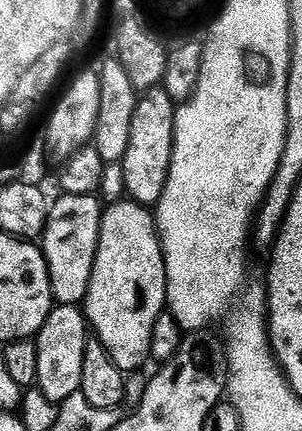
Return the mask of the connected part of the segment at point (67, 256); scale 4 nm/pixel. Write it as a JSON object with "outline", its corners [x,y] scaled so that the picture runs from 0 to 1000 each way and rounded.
{"outline":[[[228,448],[199,455],[199,466],[166,478],[156,499],[156,529],[136,552],[142,594],[169,629],[172,654],[222,652],[232,643],[298,645],[301,622],[328,580],[328,538],[344,478],[325,455],[285,448]]]}

